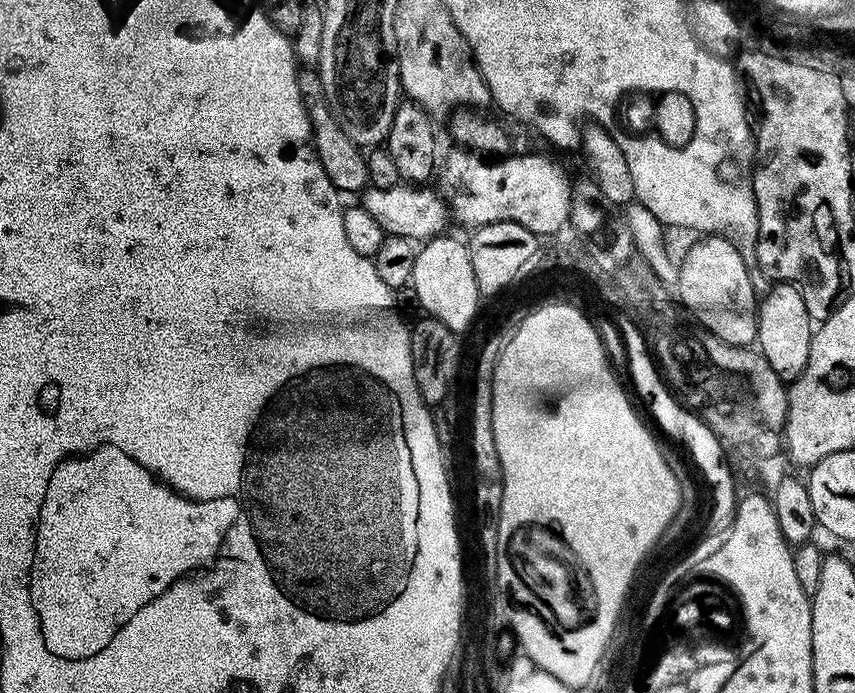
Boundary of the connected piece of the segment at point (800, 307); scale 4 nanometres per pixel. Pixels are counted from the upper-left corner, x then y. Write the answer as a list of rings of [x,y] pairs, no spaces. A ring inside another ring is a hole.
[[[776,282],[771,285],[768,293],[763,293],[758,304],[756,314],[756,344],[760,355],[766,358],[766,362],[778,373],[780,379],[791,382],[802,374],[806,366],[806,358],[810,354],[810,342],[814,331],[814,321],[808,316],[803,294],[799,287],[789,282]]]

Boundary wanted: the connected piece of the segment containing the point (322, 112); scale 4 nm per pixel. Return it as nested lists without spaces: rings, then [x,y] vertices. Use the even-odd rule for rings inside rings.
[[[312,66],[301,67],[296,73],[296,81],[298,94],[302,98],[310,122],[316,157],[320,159],[322,170],[326,170],[326,178],[330,178],[330,182],[341,194],[363,193],[364,189],[369,187],[368,162],[365,153],[350,139],[346,130],[342,130],[338,118],[330,110],[330,102],[326,98],[326,90],[320,81],[319,71]]]

